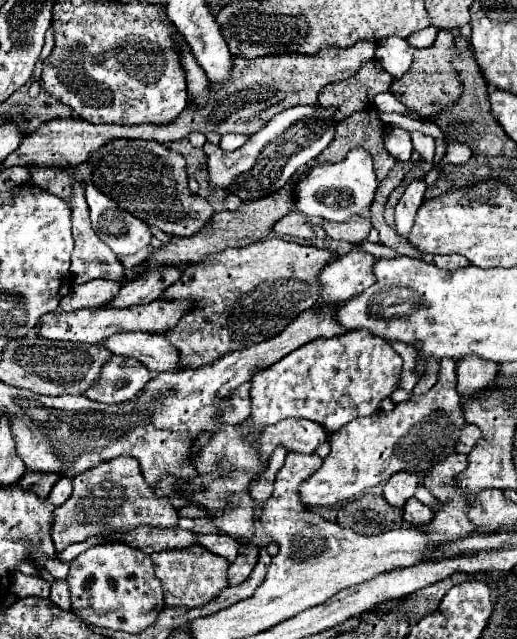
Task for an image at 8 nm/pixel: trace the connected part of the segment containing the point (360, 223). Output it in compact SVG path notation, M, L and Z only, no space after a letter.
M354 216L354 220L348 220L348 222L342 222L342 224L326 220L322 224L322 228L326 230L328 238L332 238L332 240L346 240L350 244L358 244L358 242L368 238L372 222L366 216Z

